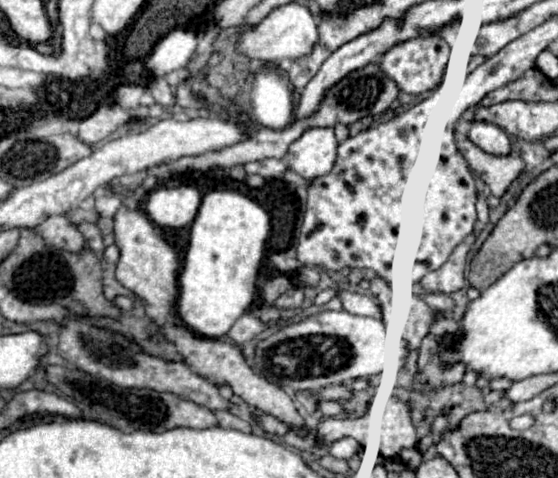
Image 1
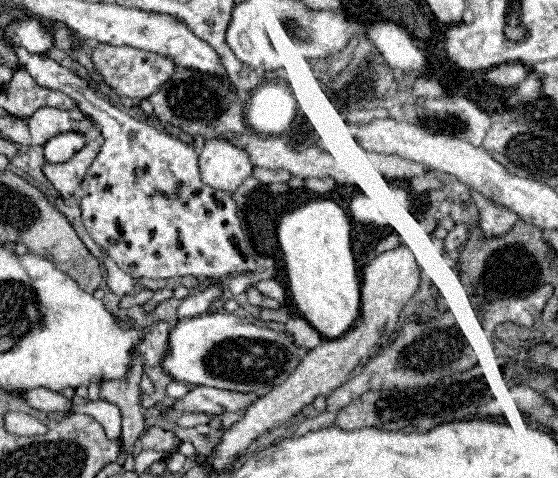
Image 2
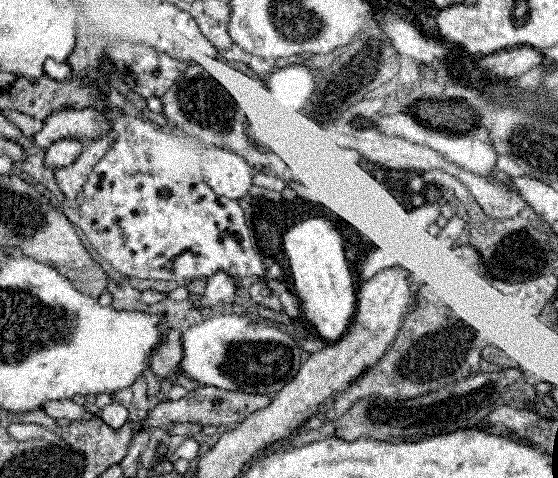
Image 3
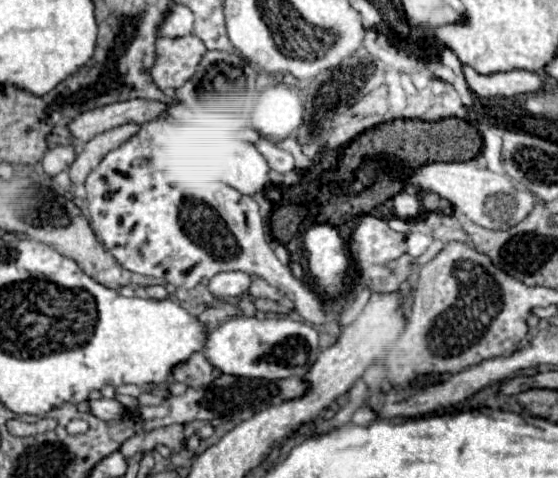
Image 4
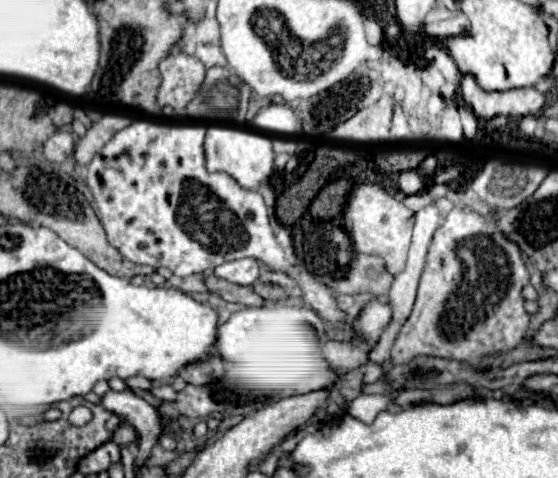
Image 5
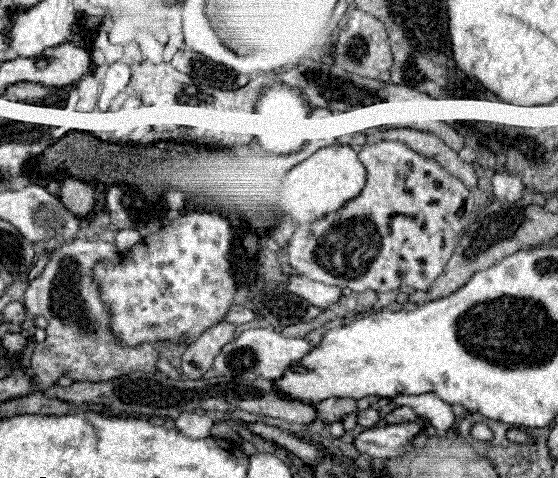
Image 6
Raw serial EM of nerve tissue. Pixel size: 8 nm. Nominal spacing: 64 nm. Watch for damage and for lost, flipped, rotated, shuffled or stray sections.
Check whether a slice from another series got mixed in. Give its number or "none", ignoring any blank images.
none

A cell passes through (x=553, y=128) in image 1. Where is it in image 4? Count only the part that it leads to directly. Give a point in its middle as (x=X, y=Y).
(x=102, y=120)

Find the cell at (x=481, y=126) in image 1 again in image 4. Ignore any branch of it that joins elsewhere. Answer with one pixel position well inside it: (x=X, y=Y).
(x=59, y=159)

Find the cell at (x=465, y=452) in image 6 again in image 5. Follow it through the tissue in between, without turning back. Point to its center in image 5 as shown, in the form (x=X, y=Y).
(x=127, y=436)

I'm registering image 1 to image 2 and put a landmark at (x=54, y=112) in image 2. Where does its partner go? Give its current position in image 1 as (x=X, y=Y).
(x=501, y=106)

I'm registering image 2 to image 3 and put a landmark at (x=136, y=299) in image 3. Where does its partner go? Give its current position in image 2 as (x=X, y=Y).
(x=134, y=296)

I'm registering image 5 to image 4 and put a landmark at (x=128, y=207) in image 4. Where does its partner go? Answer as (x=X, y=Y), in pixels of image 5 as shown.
(x=130, y=195)

